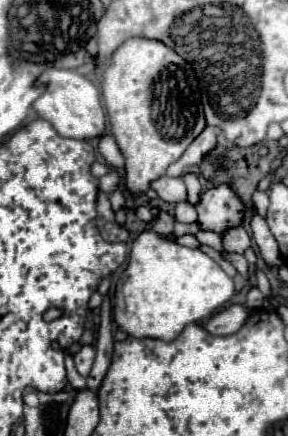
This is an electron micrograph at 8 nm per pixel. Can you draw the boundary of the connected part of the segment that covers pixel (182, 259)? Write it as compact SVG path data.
M160 212L150 230L142 232L130 250L128 266L122 272L114 294L114 320L134 338L174 340L184 326L210 318L234 296L234 282L226 272L200 250L184 248L166 236L172 234L174 218Z

